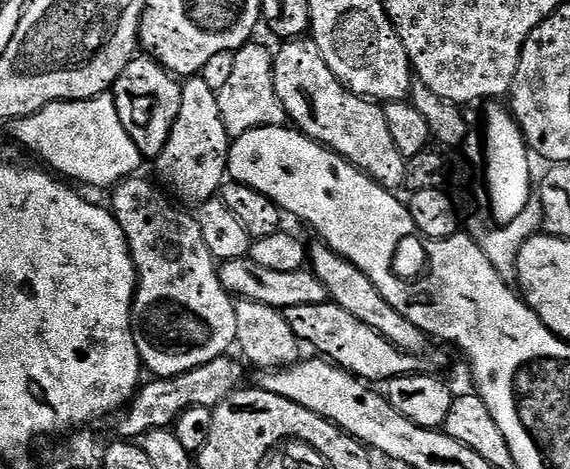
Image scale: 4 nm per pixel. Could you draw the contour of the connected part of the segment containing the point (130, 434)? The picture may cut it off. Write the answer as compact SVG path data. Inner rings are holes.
M230 355L217 357L212 359L212 363L204 363L179 377L160 377L147 380L135 393L133 401L117 418L117 420L119 419L117 436L122 439L138 439L152 429L170 429L178 420L178 416L186 409L192 407L213 409L243 384L243 362L241 360L233 361L232 358L233 356Z

